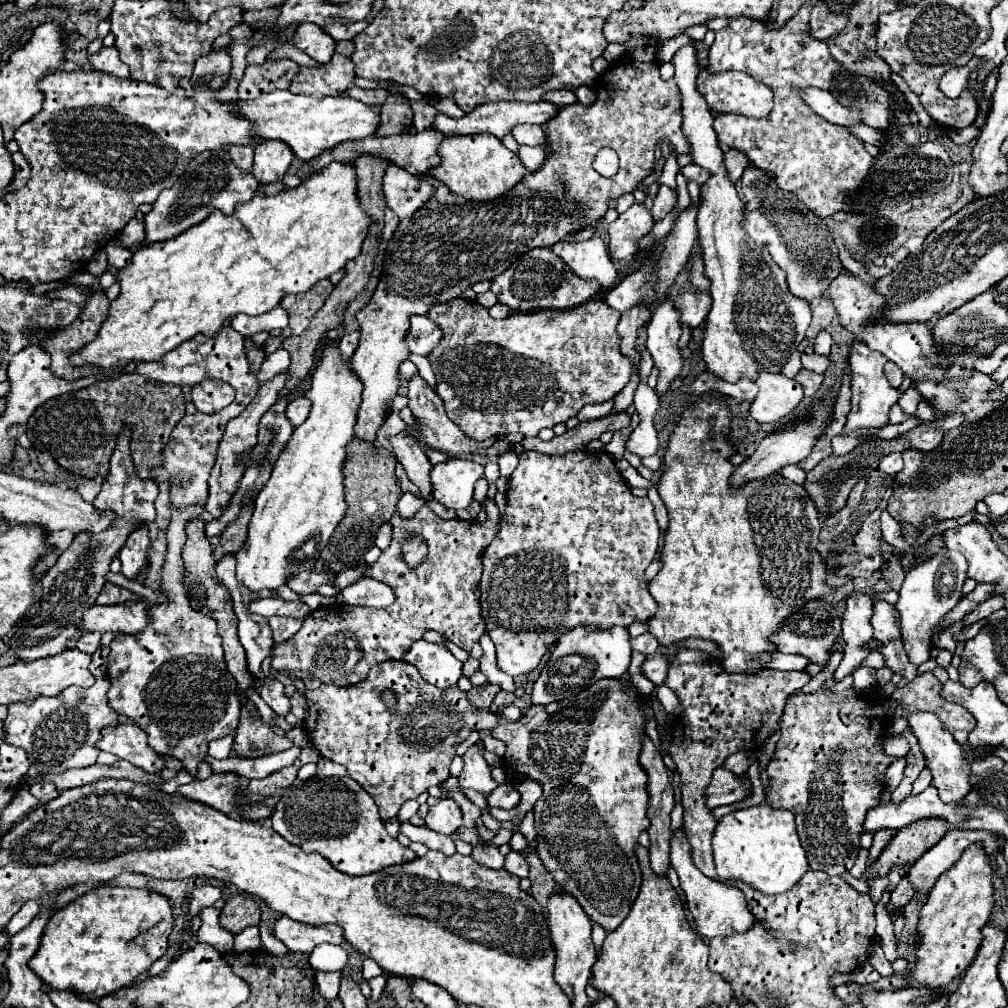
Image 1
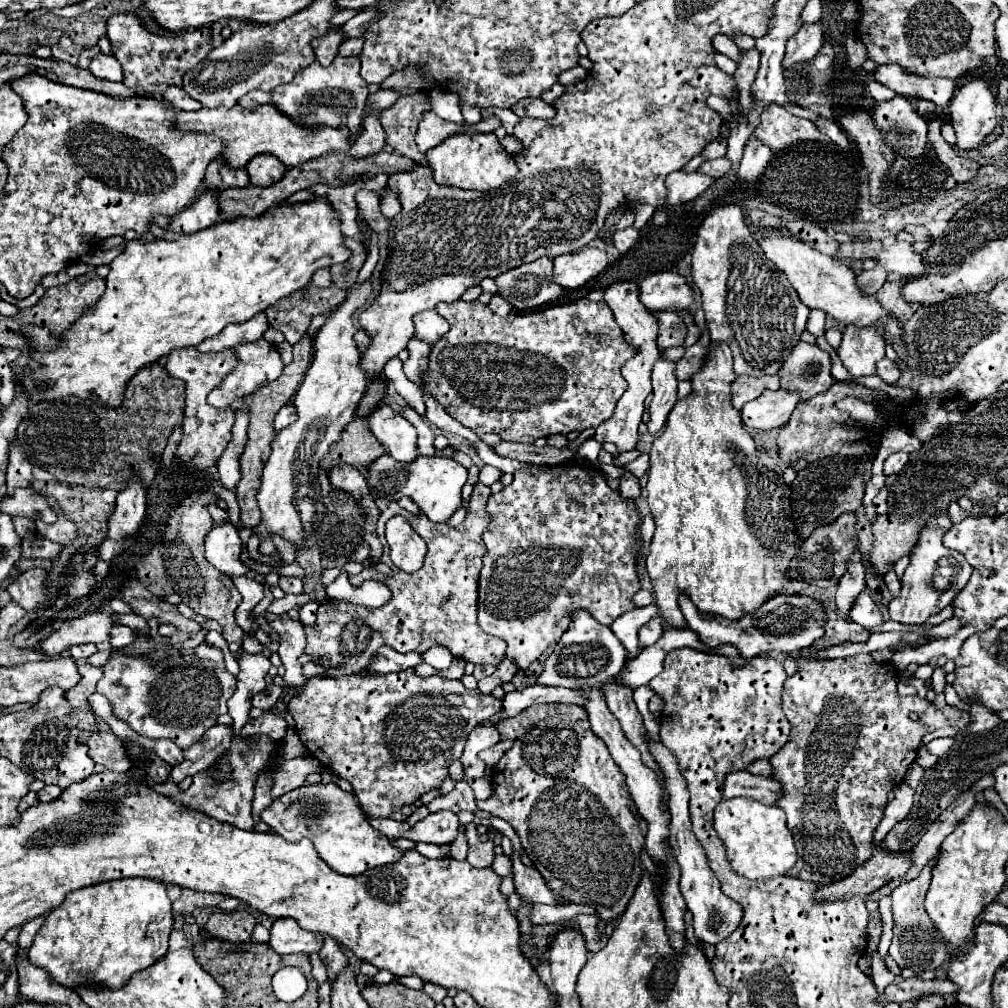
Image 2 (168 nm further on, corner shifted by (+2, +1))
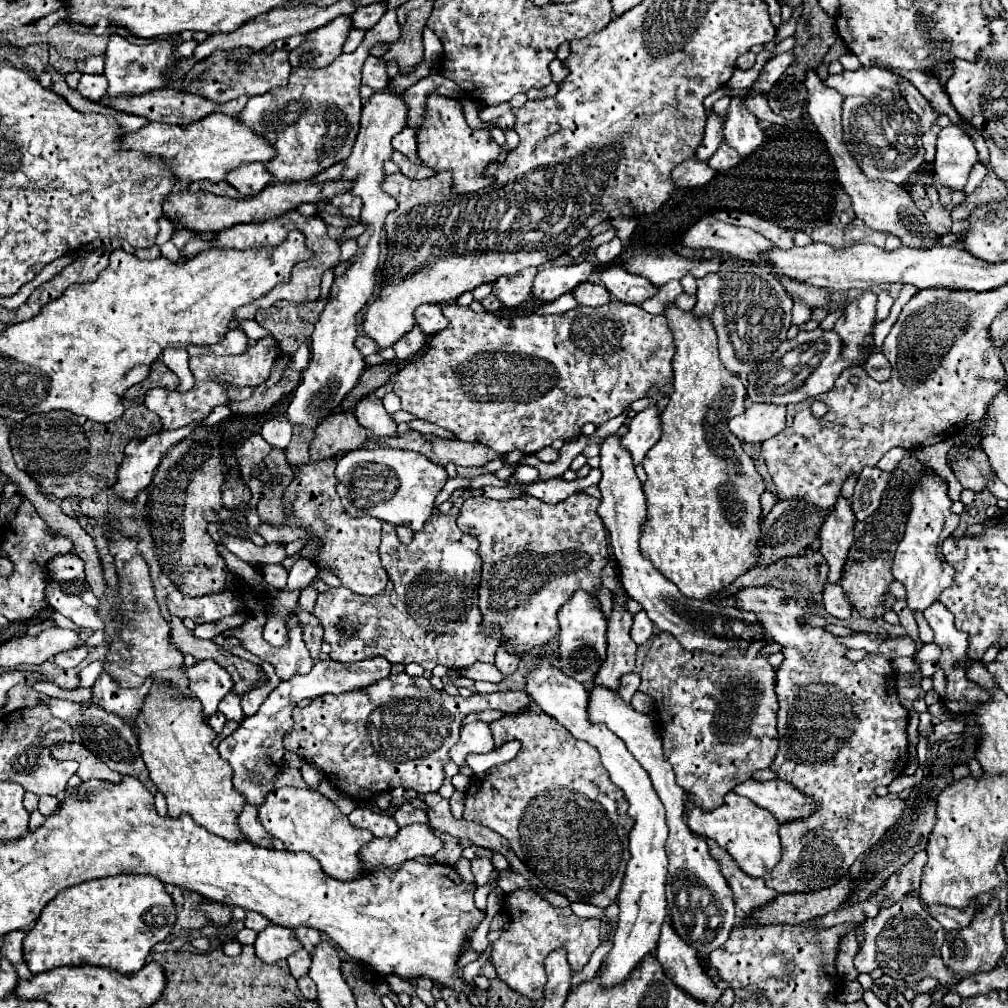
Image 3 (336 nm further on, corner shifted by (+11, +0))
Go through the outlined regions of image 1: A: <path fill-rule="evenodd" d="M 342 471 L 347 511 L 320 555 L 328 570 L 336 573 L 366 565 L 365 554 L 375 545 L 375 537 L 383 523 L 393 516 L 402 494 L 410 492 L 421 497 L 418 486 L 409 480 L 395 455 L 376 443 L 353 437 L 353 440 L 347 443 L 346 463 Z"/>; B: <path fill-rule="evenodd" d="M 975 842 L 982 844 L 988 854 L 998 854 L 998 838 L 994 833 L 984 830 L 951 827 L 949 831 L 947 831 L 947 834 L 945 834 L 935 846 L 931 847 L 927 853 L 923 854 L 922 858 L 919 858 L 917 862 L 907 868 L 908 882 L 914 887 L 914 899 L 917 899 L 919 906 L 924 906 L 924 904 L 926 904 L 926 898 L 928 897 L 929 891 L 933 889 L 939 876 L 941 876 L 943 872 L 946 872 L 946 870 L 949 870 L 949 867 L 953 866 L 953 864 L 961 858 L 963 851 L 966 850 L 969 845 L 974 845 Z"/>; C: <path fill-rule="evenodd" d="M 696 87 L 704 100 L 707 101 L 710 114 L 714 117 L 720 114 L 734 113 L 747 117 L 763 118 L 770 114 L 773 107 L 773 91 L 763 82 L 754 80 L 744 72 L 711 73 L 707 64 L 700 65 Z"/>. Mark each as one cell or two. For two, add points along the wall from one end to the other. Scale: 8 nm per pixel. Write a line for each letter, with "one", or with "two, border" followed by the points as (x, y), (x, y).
A: two, border (397, 462), (394, 465), (394, 475), (402, 493)
B: one
C: one

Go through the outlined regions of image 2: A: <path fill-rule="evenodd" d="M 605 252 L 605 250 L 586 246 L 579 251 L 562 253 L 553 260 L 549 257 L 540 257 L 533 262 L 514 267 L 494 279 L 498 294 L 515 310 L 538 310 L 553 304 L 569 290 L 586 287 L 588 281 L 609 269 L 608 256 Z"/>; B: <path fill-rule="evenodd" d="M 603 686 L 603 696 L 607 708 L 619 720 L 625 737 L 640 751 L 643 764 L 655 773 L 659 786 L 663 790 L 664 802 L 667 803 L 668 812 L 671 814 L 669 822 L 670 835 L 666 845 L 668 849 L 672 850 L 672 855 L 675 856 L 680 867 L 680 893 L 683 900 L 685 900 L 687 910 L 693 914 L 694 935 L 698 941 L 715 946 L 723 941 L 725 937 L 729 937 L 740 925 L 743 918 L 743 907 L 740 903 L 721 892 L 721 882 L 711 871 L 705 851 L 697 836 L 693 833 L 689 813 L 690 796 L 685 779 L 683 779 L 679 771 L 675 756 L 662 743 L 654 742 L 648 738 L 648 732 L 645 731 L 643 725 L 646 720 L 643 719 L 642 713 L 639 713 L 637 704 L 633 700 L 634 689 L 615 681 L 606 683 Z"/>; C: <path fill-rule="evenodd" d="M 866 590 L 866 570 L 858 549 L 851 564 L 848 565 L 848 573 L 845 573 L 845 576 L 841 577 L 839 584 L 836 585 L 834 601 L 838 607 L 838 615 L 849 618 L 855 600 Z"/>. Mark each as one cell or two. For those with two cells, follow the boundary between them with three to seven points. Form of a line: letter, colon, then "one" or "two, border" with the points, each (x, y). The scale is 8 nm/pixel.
A: two, border (552, 260), (554, 280), (568, 290)
B: two, border (649, 739), (647, 741), (649, 752), (664, 775), (665, 789), (668, 794), (667, 802)
C: one

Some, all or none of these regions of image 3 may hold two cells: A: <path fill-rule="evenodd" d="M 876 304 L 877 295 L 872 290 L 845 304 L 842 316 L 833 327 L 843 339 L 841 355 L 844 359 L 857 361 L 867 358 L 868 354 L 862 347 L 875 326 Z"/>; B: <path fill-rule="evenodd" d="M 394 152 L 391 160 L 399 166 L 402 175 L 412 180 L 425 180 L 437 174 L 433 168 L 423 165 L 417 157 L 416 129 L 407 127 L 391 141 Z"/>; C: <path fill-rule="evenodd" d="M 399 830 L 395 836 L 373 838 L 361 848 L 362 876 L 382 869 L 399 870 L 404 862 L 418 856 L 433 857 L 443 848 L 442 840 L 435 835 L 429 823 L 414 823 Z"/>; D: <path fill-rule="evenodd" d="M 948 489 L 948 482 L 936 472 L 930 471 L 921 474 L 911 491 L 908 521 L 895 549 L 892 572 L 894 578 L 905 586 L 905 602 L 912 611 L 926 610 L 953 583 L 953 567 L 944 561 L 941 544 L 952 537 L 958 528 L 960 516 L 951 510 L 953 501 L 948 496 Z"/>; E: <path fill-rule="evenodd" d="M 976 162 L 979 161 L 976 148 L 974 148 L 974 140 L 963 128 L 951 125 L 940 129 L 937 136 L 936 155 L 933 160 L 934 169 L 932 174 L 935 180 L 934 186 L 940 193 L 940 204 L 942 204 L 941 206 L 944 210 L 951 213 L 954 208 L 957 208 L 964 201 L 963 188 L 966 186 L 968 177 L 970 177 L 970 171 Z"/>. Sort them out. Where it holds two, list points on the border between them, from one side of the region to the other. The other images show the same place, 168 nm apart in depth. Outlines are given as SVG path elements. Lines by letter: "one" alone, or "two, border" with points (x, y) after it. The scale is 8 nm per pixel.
A: one
B: two, border (394, 151), (396, 150), (407, 156), (414, 163), (422, 165)
C: one
D: one
E: two, border (935, 182), (952, 190), (962, 191)

